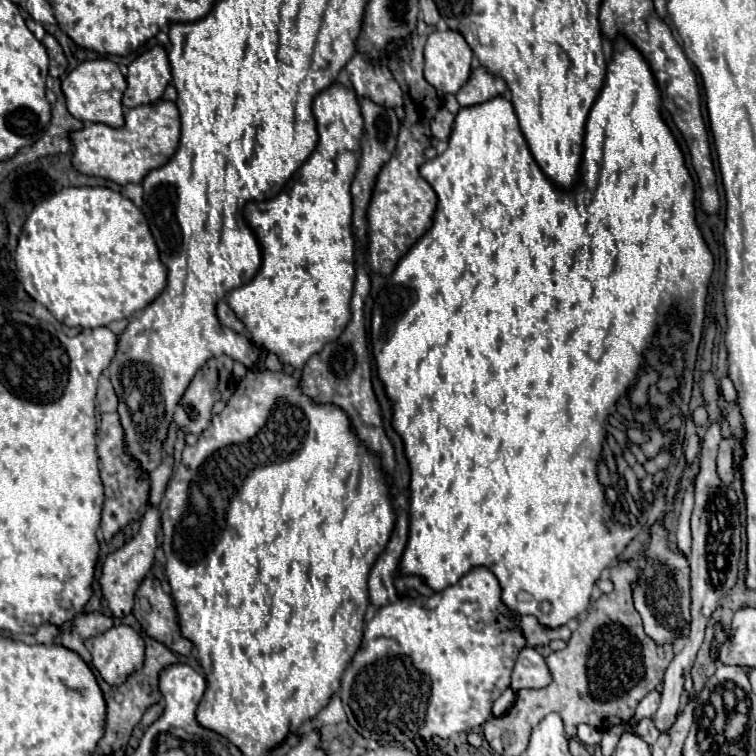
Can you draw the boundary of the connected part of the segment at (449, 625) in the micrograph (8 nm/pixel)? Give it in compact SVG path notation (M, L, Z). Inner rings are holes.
M476 567L472 569L470 573L466 573L456 585L450 585L446 587L444 591L440 593L434 593L432 597L402 597L398 599L396 603L388 603L384 607L380 607L374 615L372 621L366 623L364 627L364 635L362 635L362 643L356 651L356 655L352 657L350 665L346 667L344 671L344 677L342 677L342 701L344 701L344 709L346 709L346 715L348 715L348 723L366 739L374 739L378 743L390 743L392 741L398 741L398 743L404 743L408 739L416 739L418 737L442 737L442 739L448 739L452 737L454 733L462 733L462 731L468 731L468 729L476 729L480 725L484 725L490 715L492 715L492 705L494 701L502 695L502 691L510 685L510 673L512 673L512 667L516 663L516 657L520 653L520 649L526 647L526 639L524 635L520 633L518 629L518 621L520 617L516 613L512 613L504 601L502 601L502 589L500 589L500 583L496 579L496 575L488 569L488 567Z

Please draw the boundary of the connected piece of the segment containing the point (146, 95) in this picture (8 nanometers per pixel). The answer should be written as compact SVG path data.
M156 45L138 55L128 65L126 79L128 79L128 89L124 91L122 97L122 103L126 107L150 105L158 101L172 79L166 49L162 45Z

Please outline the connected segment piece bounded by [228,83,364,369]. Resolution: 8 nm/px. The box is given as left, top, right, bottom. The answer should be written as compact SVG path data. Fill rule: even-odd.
M334 83L324 89L312 105L320 141L306 163L290 177L280 195L268 201L250 201L244 217L262 245L262 267L256 277L228 293L228 305L246 325L256 345L276 353L280 361L302 369L304 363L330 341L336 341L350 321L350 301L354 289L354 237L352 237L352 195L350 185L358 169L362 113L354 89Z

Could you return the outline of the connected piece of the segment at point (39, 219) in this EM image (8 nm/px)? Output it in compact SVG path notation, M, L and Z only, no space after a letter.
M66 187L58 193L54 193L50 199L42 201L40 205L36 205L36 209L32 209L32 213L28 215L24 227L22 227L22 233L18 237L18 247L16 247L16 253L14 253L14 261L16 261L16 267L18 267L18 279L22 281L26 293L42 303L60 323L68 325L68 327L104 327L112 321L120 321L120 319L128 319L132 317L134 313L142 311L144 307L148 307L162 291L164 291L164 281L166 281L166 269L160 261L160 255L158 255L158 247L152 239L152 233L148 229L148 223L146 223L146 217L144 213L126 197L122 197L120 193L108 189L108 187Z

